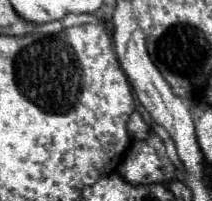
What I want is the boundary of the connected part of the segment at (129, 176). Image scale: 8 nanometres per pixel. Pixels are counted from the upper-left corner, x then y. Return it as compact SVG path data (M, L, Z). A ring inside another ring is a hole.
M135 141L131 145L131 149L123 157L123 163L119 165L119 173L125 181L133 185L149 185L163 181L161 161L155 149L145 141Z

